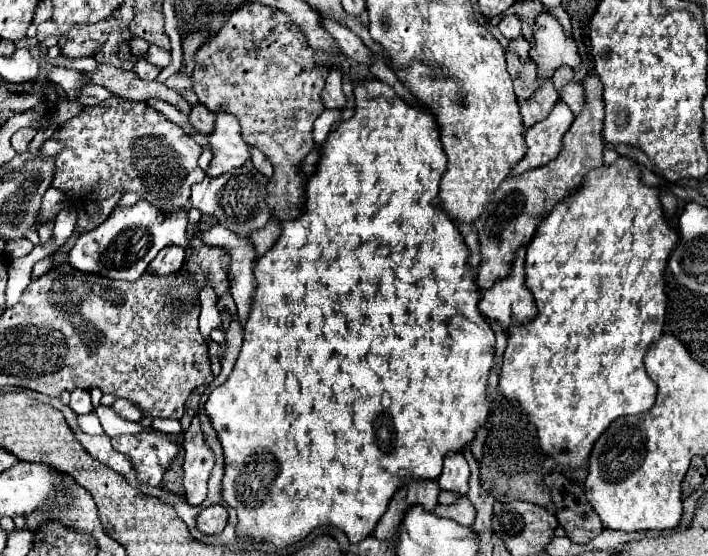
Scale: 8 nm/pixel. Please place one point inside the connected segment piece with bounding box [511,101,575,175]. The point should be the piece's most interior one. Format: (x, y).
(543, 139)

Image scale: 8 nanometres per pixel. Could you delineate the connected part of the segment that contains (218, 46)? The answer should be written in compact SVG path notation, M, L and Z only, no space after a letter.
M245 3L233 11L231 19L215 33L211 43L205 43L195 53L193 69L193 91L199 101L211 111L225 111L239 119L243 139L265 153L273 163L273 177L269 185L269 207L273 215L281 221L299 215L299 205L303 203L303 189L307 177L299 173L299 165L305 155L313 149L313 121L321 115L323 105L319 99L321 87L327 79L327 67L313 63L313 51L307 47L305 37L299 29L277 9L269 9L259 3Z

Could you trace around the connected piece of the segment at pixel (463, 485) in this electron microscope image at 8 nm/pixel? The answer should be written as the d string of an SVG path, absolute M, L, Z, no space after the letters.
M447 453L443 459L443 473L437 479L439 487L443 491L455 491L465 495L467 493L467 481L469 481L469 465L463 457L463 453Z

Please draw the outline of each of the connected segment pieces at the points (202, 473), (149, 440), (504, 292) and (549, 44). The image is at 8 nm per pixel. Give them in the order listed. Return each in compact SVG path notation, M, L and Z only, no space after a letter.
M199 415L193 417L183 437L185 461L183 461L183 487L189 505L201 505L207 497L207 481L215 465L215 455L205 441Z
M141 431L137 435L113 437L113 449L131 457L137 477L149 485L159 485L171 459L177 455L177 445L161 431Z
M521 247L513 259L511 273L493 283L491 289L483 291L479 301L481 315L495 319L503 331L511 325L525 323L537 315L537 307L533 303L531 291L525 287L525 247Z
M543 11L537 21L535 21L535 29L533 37L535 37L535 45L531 47L531 59L537 63L537 81L539 85L551 77L551 73L561 67L561 65L569 65L569 67L577 67L581 57L577 51L577 45L573 43L573 39L569 39L561 27L561 23L557 21L557 17L553 17L553 13Z

